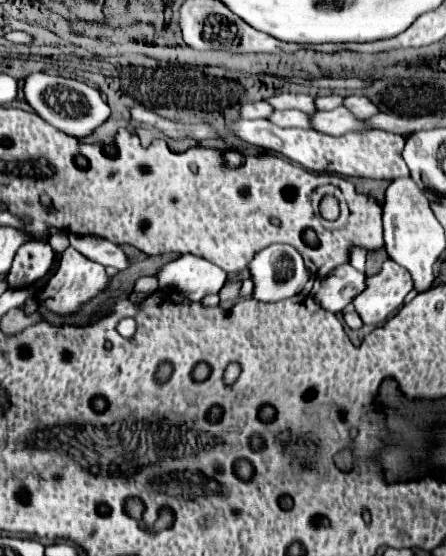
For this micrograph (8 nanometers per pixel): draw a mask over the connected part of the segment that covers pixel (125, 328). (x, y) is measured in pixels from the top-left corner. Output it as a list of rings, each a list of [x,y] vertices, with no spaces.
[[[127,318],[120,321],[117,331],[126,339],[130,339],[136,331],[136,322],[134,318]]]

